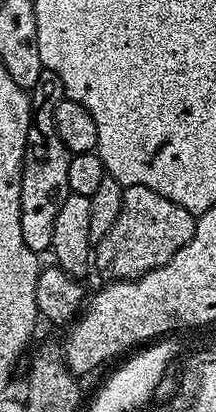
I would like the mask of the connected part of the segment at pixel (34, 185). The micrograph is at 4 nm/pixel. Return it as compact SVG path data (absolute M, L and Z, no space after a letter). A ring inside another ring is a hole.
M43 68L37 83L29 90L31 99L31 126L27 132L27 146L23 152L21 175L21 235L29 251L43 255L51 248L53 223L61 203L65 203L69 187L69 163L72 154L67 152L61 135L55 130L55 107L61 100L61 86L53 71Z

